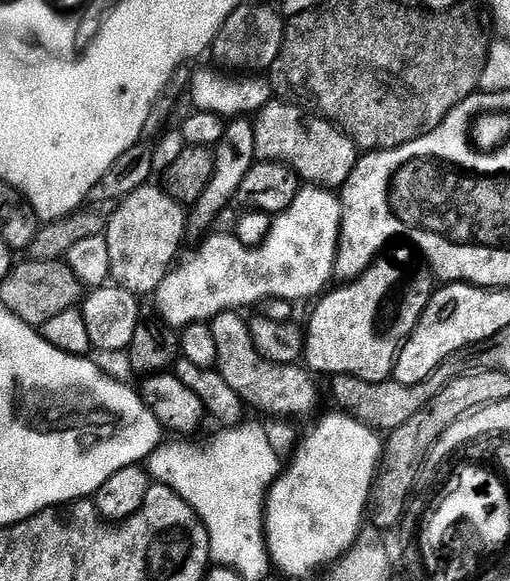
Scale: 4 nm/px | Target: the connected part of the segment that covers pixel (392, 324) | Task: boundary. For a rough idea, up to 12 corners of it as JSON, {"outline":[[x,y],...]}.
{"outline":[[379,259],[305,330],[315,374],[387,380],[430,301]]}

